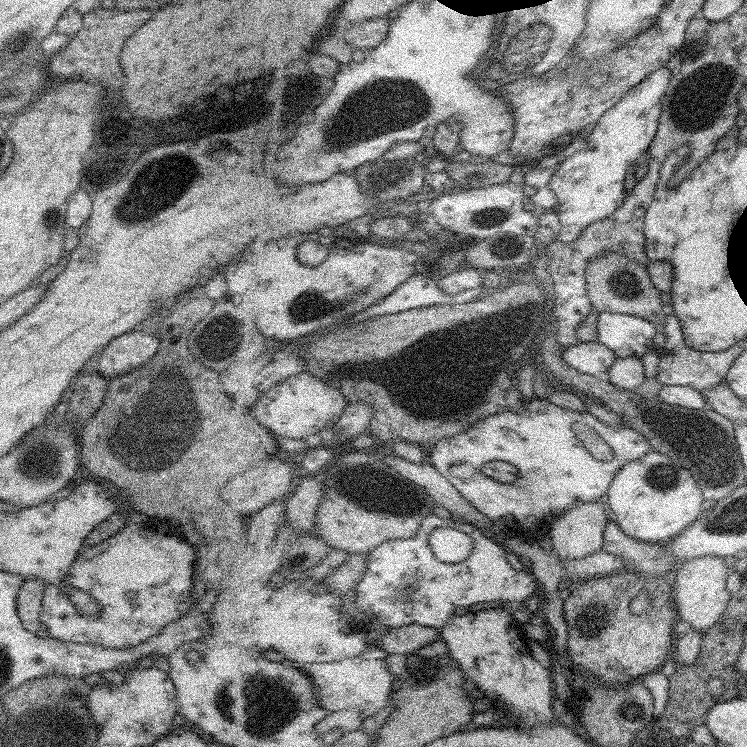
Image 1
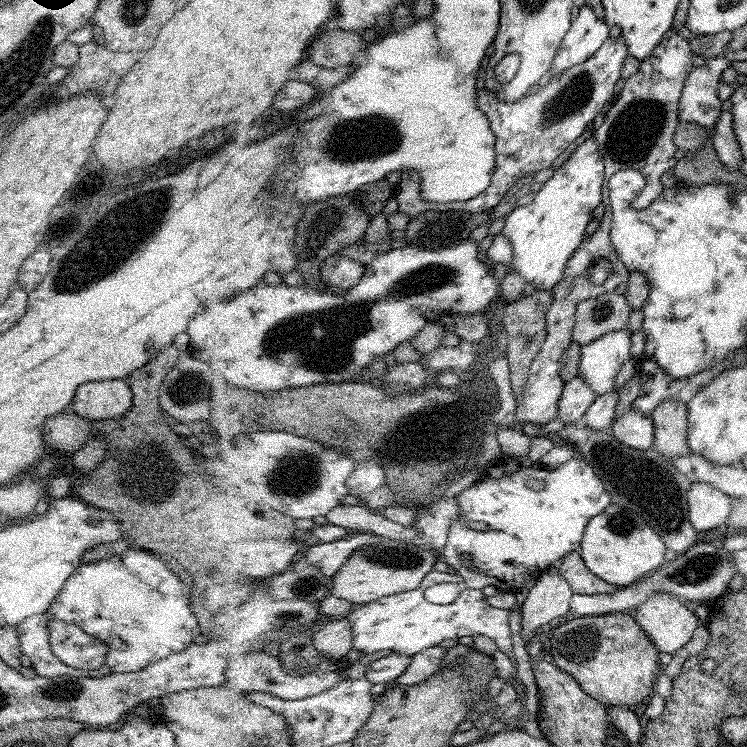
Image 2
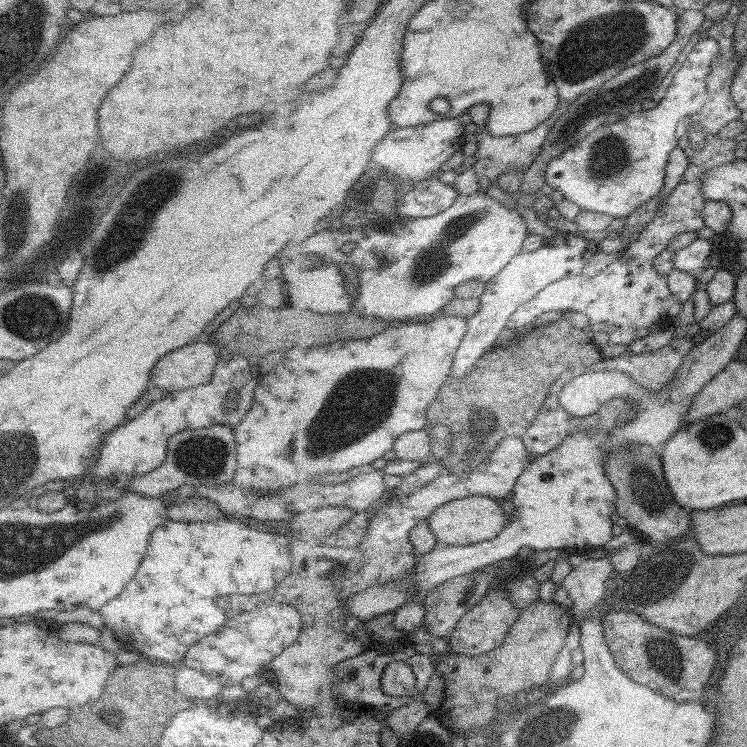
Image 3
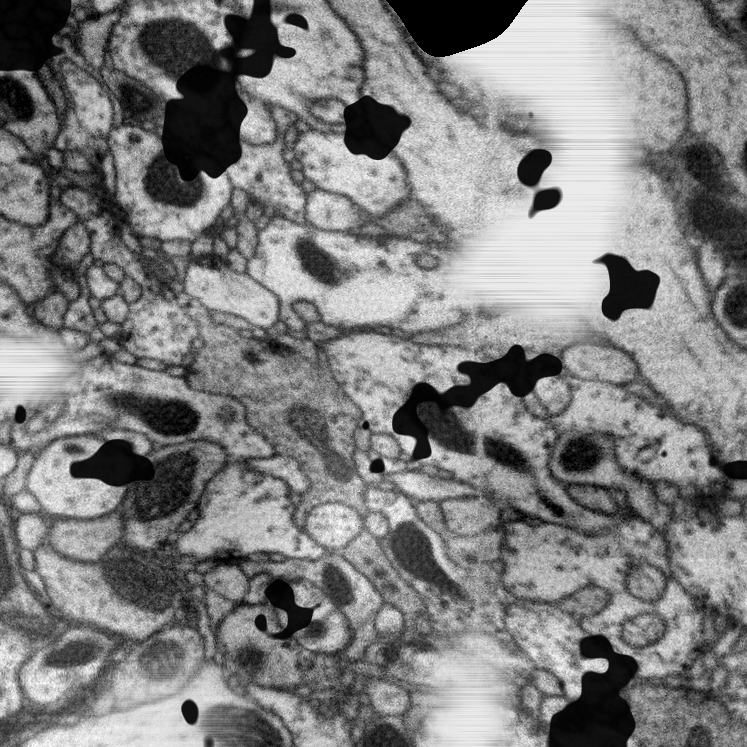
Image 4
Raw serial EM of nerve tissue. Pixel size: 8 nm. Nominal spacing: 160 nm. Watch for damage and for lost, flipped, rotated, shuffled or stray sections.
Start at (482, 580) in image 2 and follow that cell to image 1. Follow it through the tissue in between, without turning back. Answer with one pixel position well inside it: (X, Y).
(557, 471)

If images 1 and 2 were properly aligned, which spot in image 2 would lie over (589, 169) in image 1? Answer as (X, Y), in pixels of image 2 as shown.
(551, 206)

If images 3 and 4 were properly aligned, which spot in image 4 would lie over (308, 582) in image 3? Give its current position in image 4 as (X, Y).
(486, 573)

